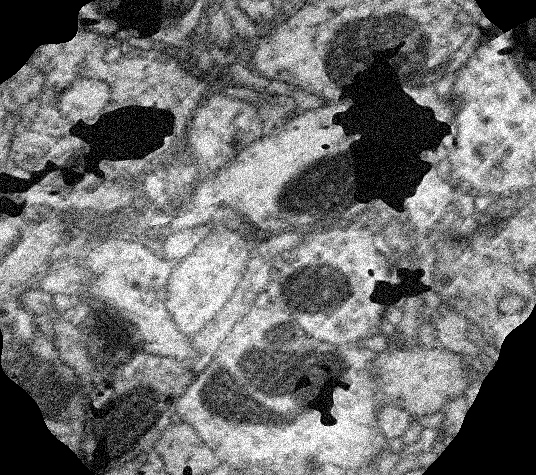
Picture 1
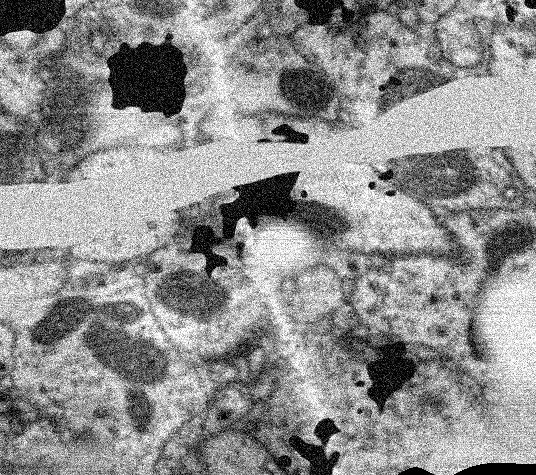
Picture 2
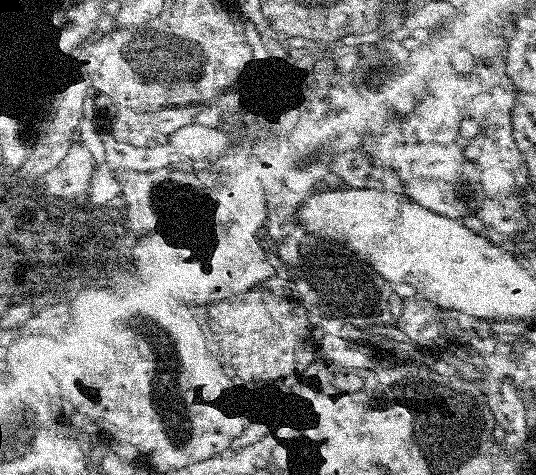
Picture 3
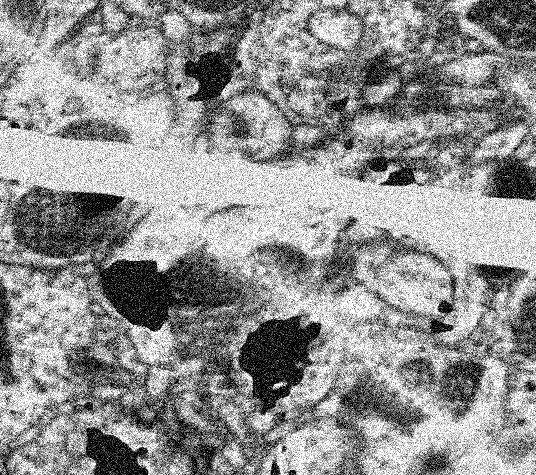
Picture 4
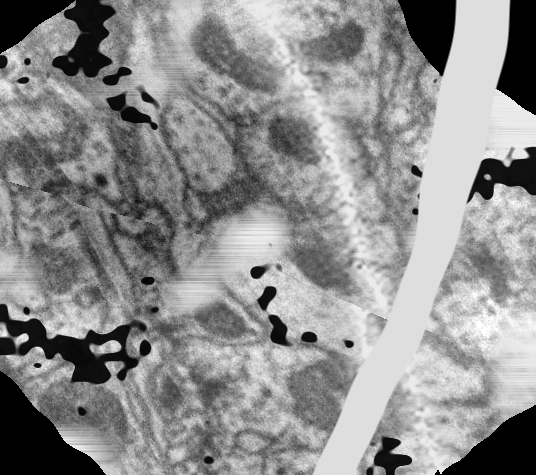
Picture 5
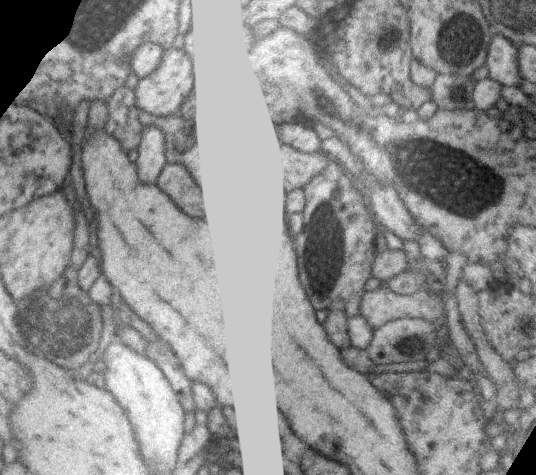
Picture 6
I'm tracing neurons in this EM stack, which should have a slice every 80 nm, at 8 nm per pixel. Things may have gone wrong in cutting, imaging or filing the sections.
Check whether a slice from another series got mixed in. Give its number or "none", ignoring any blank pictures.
6

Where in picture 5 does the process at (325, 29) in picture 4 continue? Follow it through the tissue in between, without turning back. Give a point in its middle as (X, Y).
(25, 293)

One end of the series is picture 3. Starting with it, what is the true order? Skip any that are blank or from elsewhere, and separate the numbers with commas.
3, 5, 2, 1, 4

